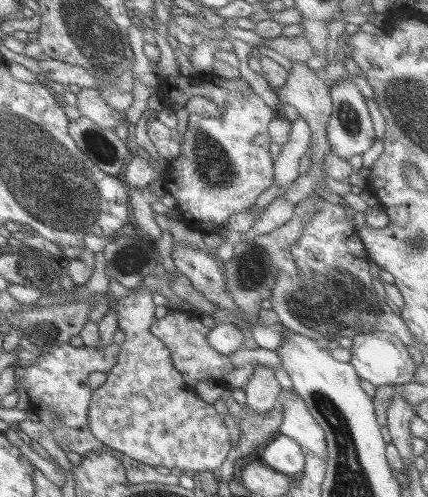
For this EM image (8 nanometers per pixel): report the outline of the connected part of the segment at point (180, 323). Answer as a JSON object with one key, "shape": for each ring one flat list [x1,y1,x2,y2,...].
{"shape":[[170,310,164,317,158,319,151,329,152,334,163,340,164,344,167,344,172,351,176,368,183,373,188,385,194,387,202,380,215,380,221,384,224,374,227,374,229,379,230,372,234,370,235,366,229,356,212,348,212,345,208,342,211,328,206,326,200,318,192,318,182,311]]}

